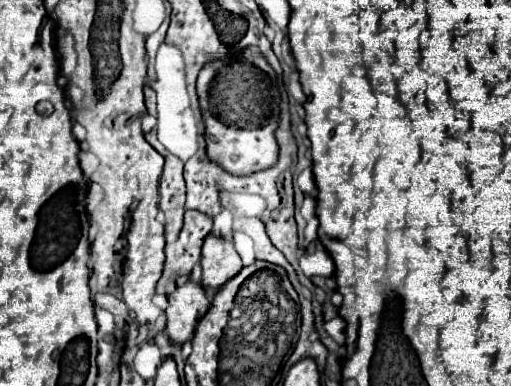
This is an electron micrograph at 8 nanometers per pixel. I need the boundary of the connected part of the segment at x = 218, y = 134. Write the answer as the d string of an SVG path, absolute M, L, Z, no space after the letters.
M255 55L255 63L247 59L209 59L197 77L199 109L205 123L207 157L235 177L253 175L275 165L279 157L277 131L277 85L275 71L263 55Z

